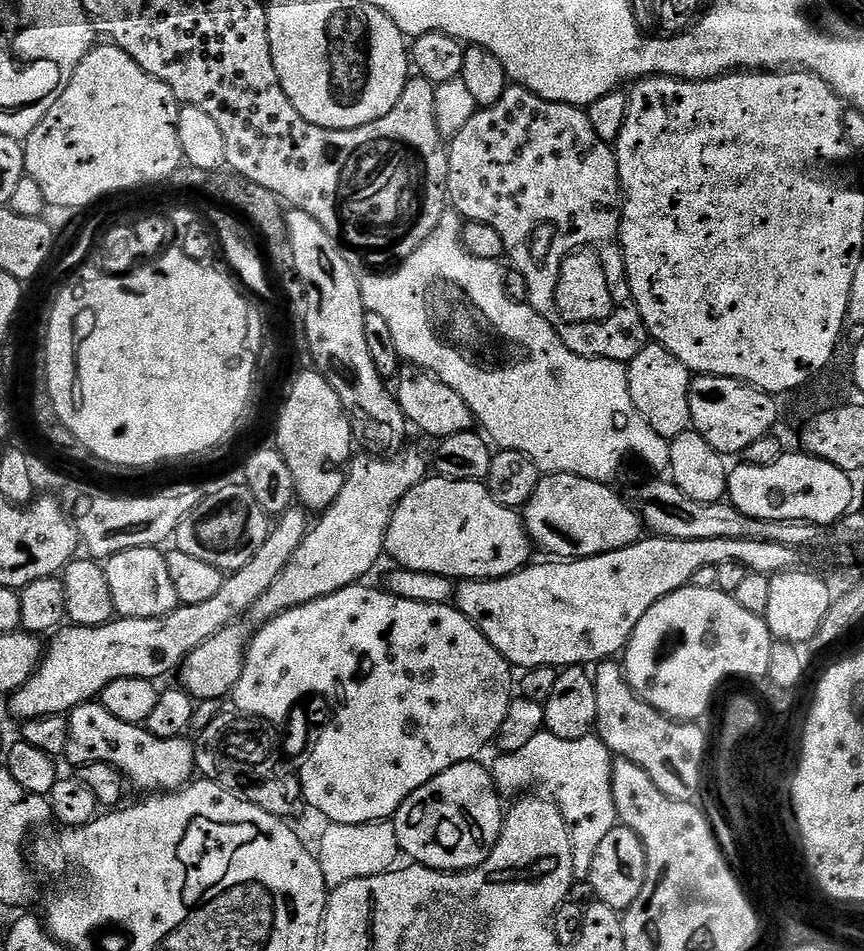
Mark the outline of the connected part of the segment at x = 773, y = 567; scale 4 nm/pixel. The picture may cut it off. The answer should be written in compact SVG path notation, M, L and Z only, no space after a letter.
M653 535L651 538L641 538L636 544L626 546L622 550L604 552L600 556L591 556L590 558L582 558L581 560L561 559L559 562L548 562L552 564L536 564L537 562L532 562L529 563L527 568L522 568L519 572L515 572L509 576L503 576L497 580L463 581L463 583L455 589L454 607L466 618L470 618L470 622L474 622L476 629L492 643L494 650L498 650L498 654L505 656L509 664L515 666L517 669L527 670L537 668L538 666L550 666L557 670L563 670L577 666L595 666L603 661L619 657L624 649L628 647L628 639L634 634L638 622L642 622L642 618L646 618L646 610L650 610L650 606L654 606L654 602L658 602L662 598L674 594L679 588L689 587L694 578L694 574L697 574L698 570L705 569L706 567L717 568L722 562L738 562L743 568L747 568L749 572L757 572L758 574L771 578L777 576L779 572L790 572L799 569L801 567L800 556L802 556L801 549L782 546L778 542L735 540L734 538L668 540L664 536Z

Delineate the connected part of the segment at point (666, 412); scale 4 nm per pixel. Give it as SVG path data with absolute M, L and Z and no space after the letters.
M650 342L628 365L628 389L630 398L642 414L642 418L663 440L677 440L683 432L692 428L692 419L690 418L690 398L688 391L692 385L693 377L690 375L688 367L670 350L666 350L661 344Z

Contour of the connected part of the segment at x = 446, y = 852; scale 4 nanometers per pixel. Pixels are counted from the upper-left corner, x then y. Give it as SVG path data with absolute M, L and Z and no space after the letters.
M469 762L450 766L450 770L438 774L438 778L414 790L414 794L410 794L410 798L406 798L406 802L402 802L397 810L394 823L401 853L412 859L409 861L431 868L433 872L466 872L470 868L477 868L488 860L504 829L506 808L500 803L502 797L496 790L491 771L485 765L483 768L480 762Z

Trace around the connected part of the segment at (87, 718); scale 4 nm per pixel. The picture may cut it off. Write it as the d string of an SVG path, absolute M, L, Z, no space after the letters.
M93 702L90 704L79 704L68 716L68 751L66 760L72 766L83 766L86 764L109 764L114 766L129 785L141 788L144 794L163 794L175 792L187 785L193 779L196 772L196 749L193 741L188 738L179 740L163 740L154 738L147 727L130 722L122 722L122 718L114 718L110 710L106 710L103 704Z

